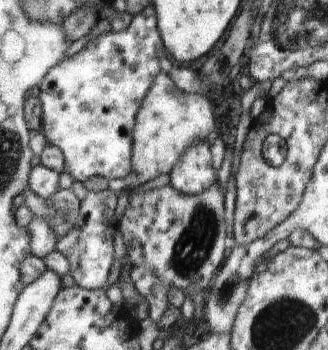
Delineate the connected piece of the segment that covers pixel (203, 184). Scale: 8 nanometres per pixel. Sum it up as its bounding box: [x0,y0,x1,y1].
[169,140,217,195]

